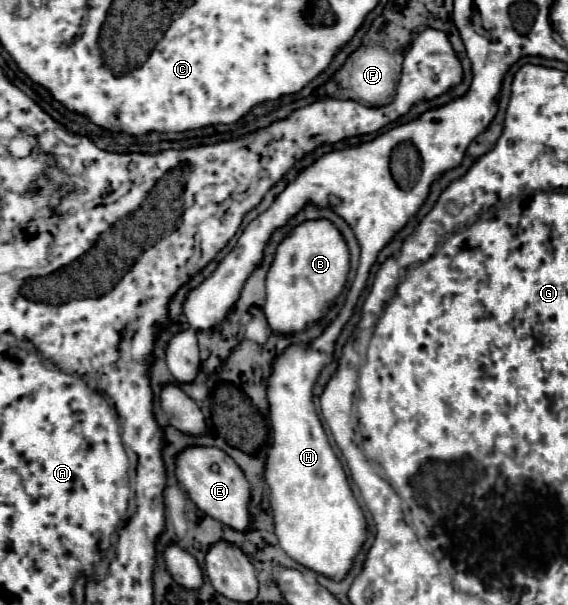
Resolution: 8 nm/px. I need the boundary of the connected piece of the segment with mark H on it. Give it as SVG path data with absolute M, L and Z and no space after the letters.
M345 301L337 317L317 339L309 345L289 345L277 355L273 371L267 377L271 451L265 457L263 481L269 487L275 535L289 557L335 581L347 575L353 557L365 541L367 523L315 413L313 385L321 367L333 359L335 339L351 317L351 311L351 301Z

